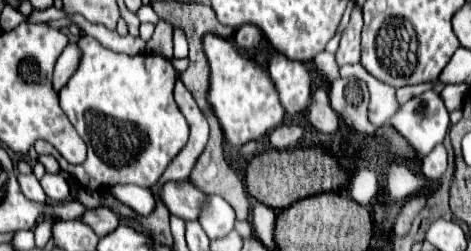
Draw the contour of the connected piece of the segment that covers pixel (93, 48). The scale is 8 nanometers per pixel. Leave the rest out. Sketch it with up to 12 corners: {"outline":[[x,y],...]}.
{"outline":[[78,38],[60,106],[92,192],[154,186],[186,146],[172,62]]}

